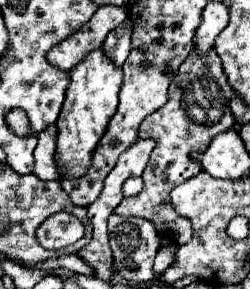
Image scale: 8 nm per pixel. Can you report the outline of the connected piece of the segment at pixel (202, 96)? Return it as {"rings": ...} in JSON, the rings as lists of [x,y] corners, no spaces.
{"rings":[[[210,49],[206,57],[194,57],[194,51],[192,51],[190,57],[182,63],[178,77],[174,77],[170,85],[168,103],[162,105],[162,109],[154,111],[150,117],[146,117],[140,125],[140,139],[158,141],[142,173],[144,189],[134,197],[126,197],[122,205],[116,207],[114,213],[126,215],[126,217],[148,219],[150,223],[154,223],[160,237],[176,241],[176,245],[184,245],[192,239],[190,221],[186,221],[184,217],[178,217],[170,205],[170,191],[176,185],[184,183],[186,179],[202,171],[200,161],[196,161],[192,155],[204,153],[210,141],[218,133],[234,125],[234,113],[230,109],[230,95],[232,95],[232,87],[222,69],[222,61],[214,53],[214,49]]]}

